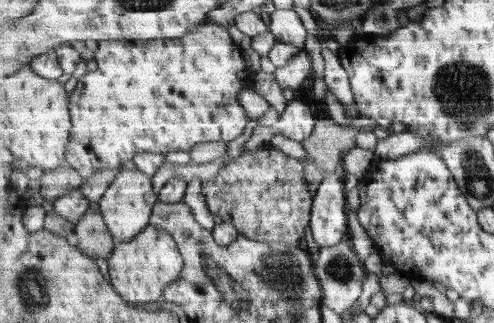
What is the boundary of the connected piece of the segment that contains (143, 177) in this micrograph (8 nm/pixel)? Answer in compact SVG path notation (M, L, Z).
M138 168L133 171L122 170L98 203L116 244L132 241L136 235L140 235L148 227L155 203L159 199L151 179L150 175Z

